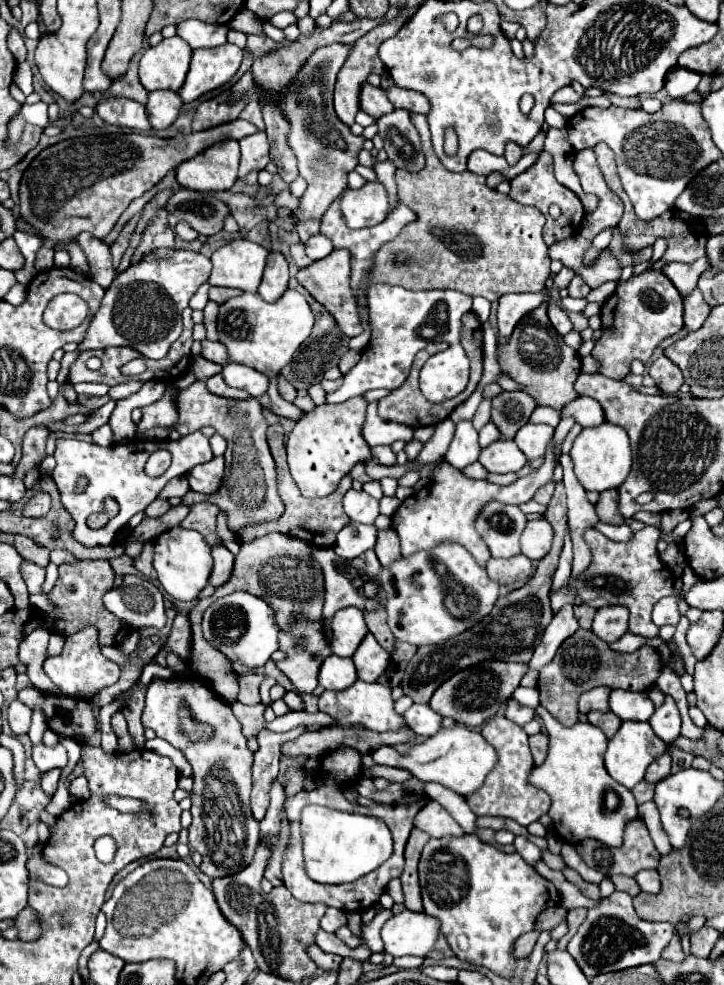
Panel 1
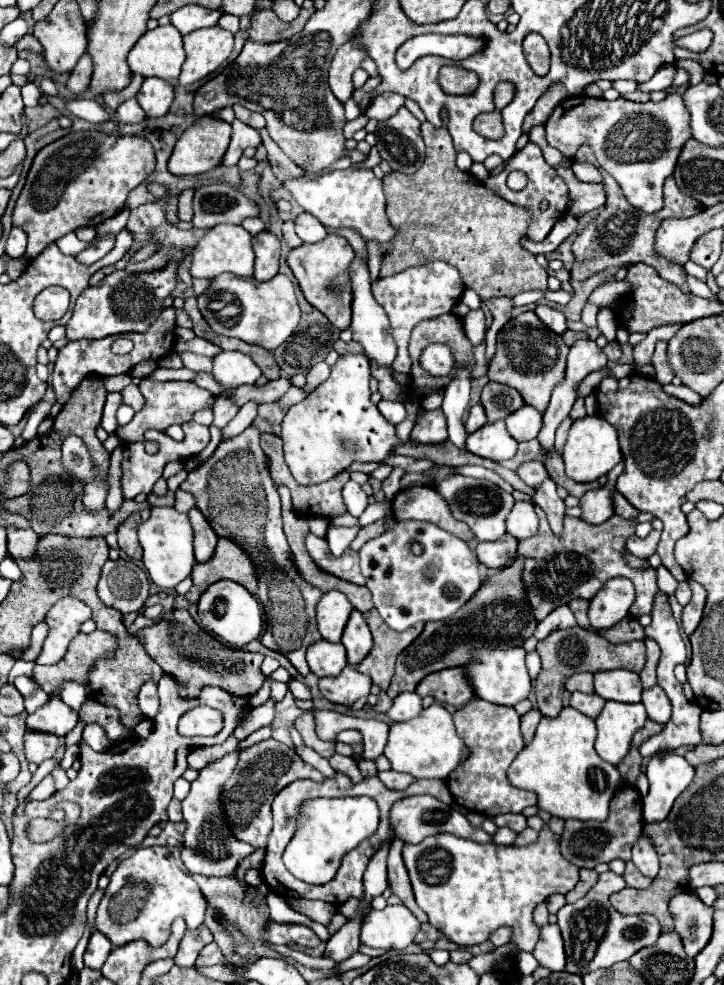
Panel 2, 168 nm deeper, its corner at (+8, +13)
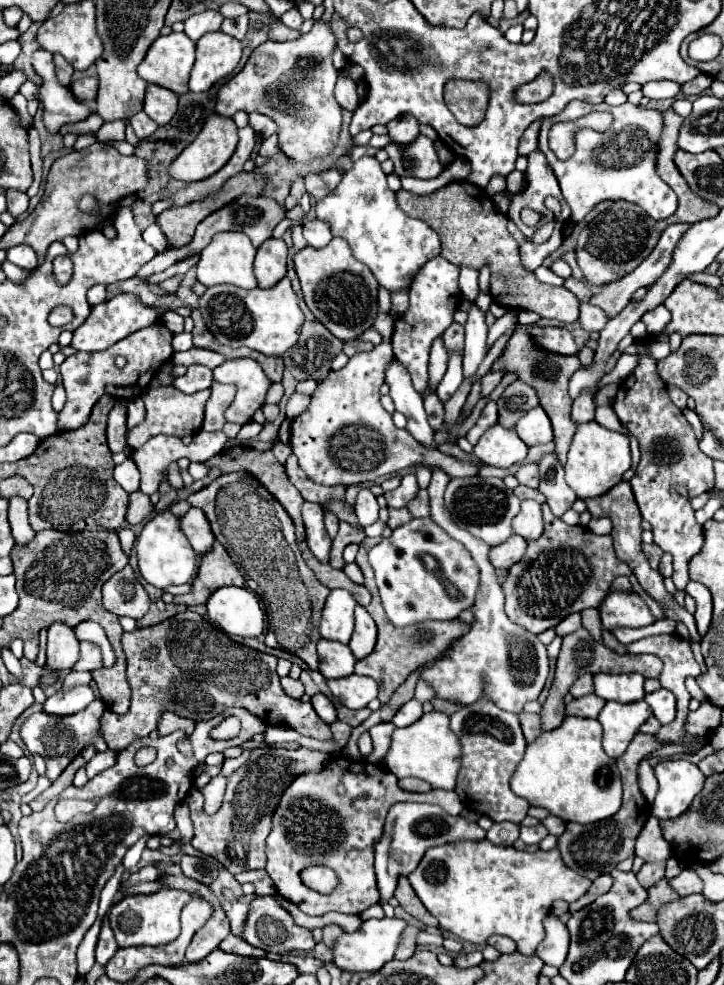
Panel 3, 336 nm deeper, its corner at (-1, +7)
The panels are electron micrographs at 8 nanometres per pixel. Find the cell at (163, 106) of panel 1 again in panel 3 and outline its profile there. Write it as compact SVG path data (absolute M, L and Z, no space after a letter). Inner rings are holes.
M155 84L147 86L147 94L145 94L145 104L143 110L147 116L151 116L159 126L165 126L177 110L177 94L167 90L167 88L159 88Z

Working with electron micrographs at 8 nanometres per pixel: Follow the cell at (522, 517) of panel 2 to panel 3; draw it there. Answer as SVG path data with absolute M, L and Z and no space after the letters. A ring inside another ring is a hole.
M535 500L521 502L521 512L513 522L513 530L525 540L537 540L543 534L543 514L541 506Z

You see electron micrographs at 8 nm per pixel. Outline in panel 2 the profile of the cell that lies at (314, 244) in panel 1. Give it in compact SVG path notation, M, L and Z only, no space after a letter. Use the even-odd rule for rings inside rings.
M302 212L296 218L296 234L302 238L302 242L320 242L328 232L326 228L318 222L318 218L310 216L308 212Z

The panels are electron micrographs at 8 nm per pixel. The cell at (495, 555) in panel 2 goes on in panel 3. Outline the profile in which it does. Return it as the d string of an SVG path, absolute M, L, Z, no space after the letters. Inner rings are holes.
M513 534L507 542L503 542L501 546L493 546L489 550L489 560L495 568L503 568L503 570L509 570L515 562L519 562L525 554L525 548L527 548L527 542Z

